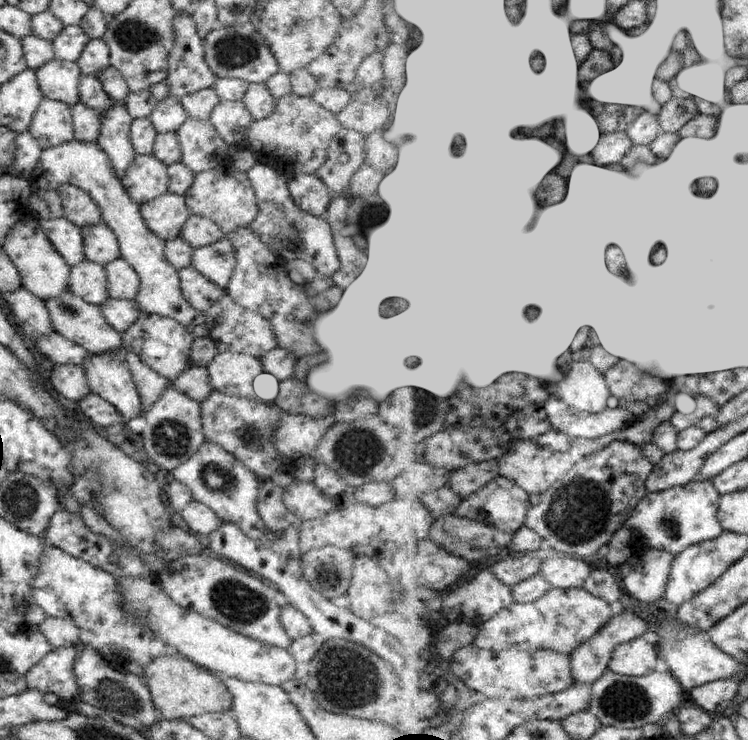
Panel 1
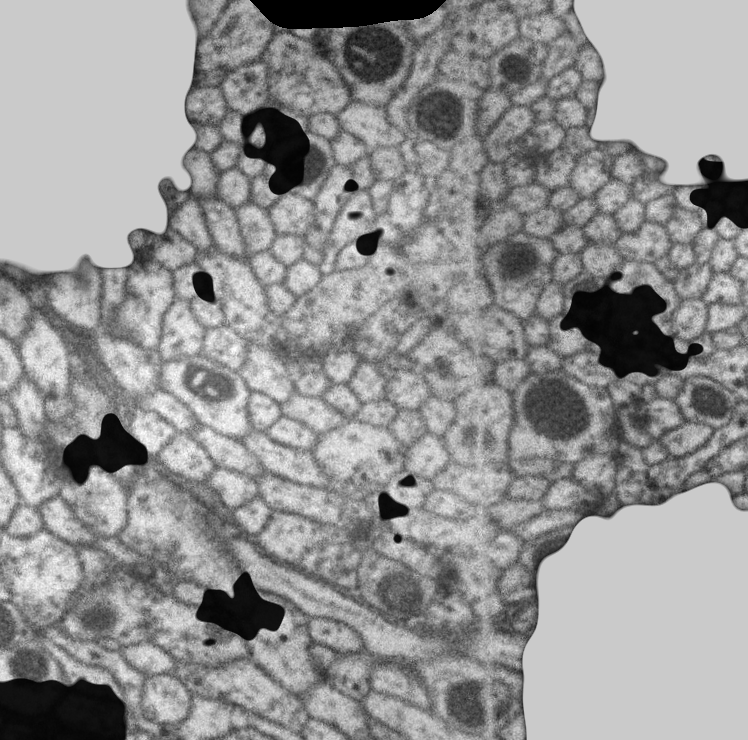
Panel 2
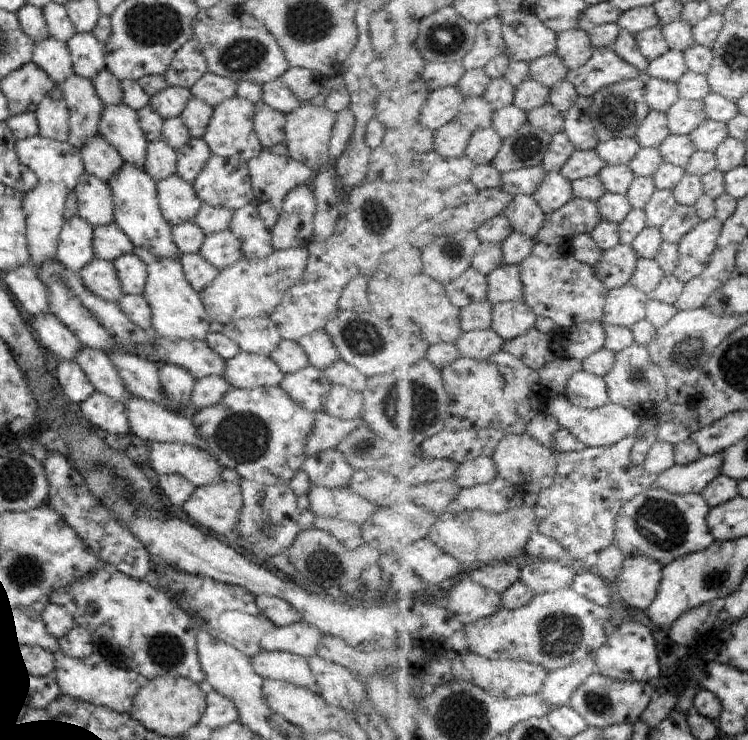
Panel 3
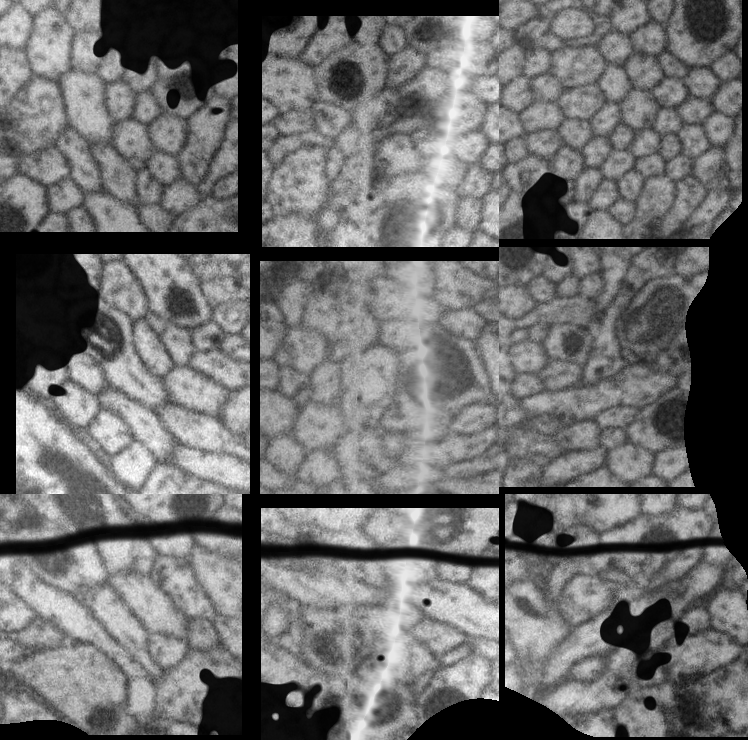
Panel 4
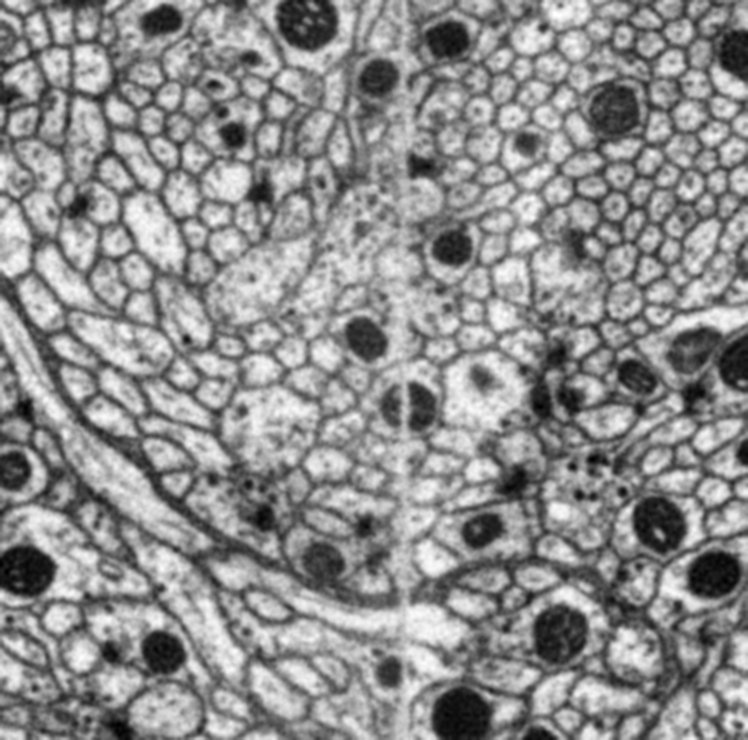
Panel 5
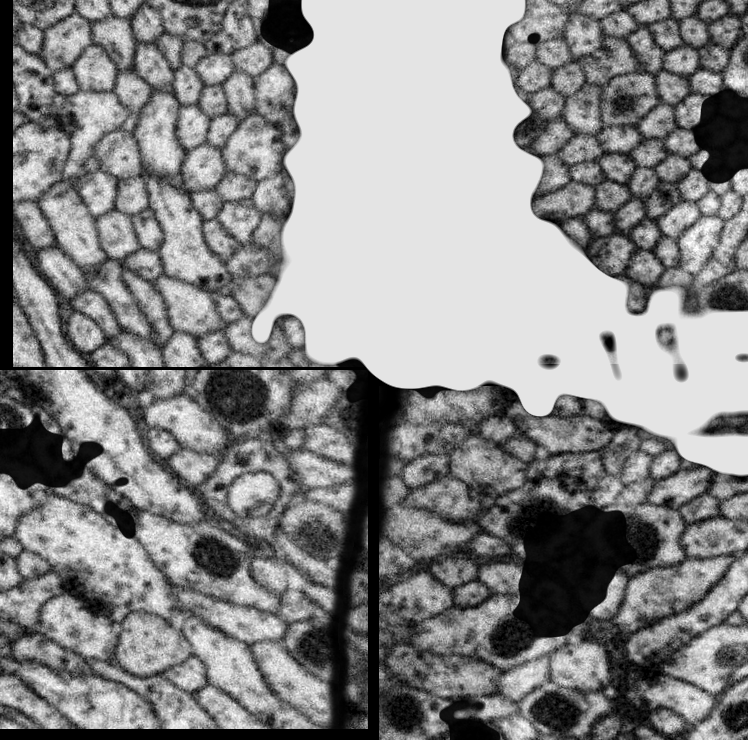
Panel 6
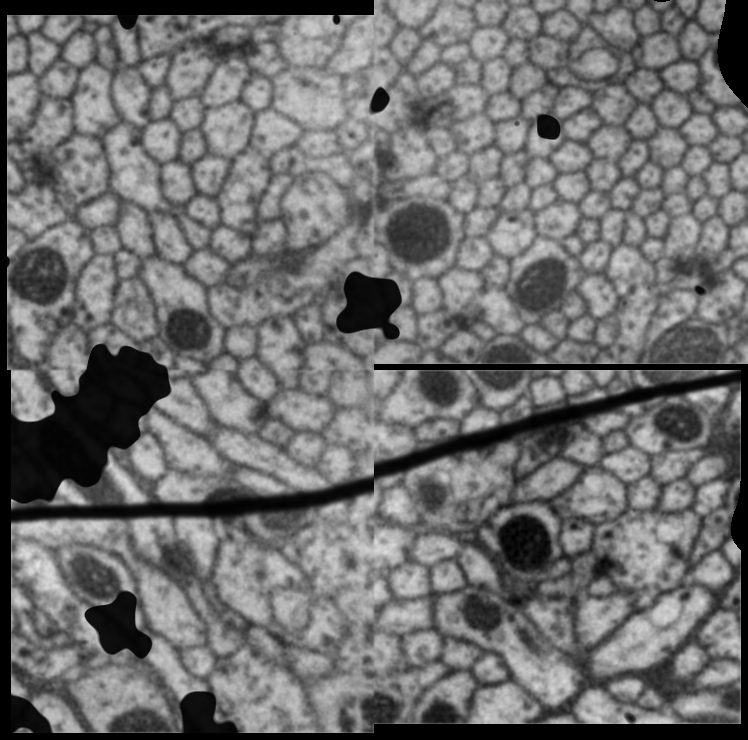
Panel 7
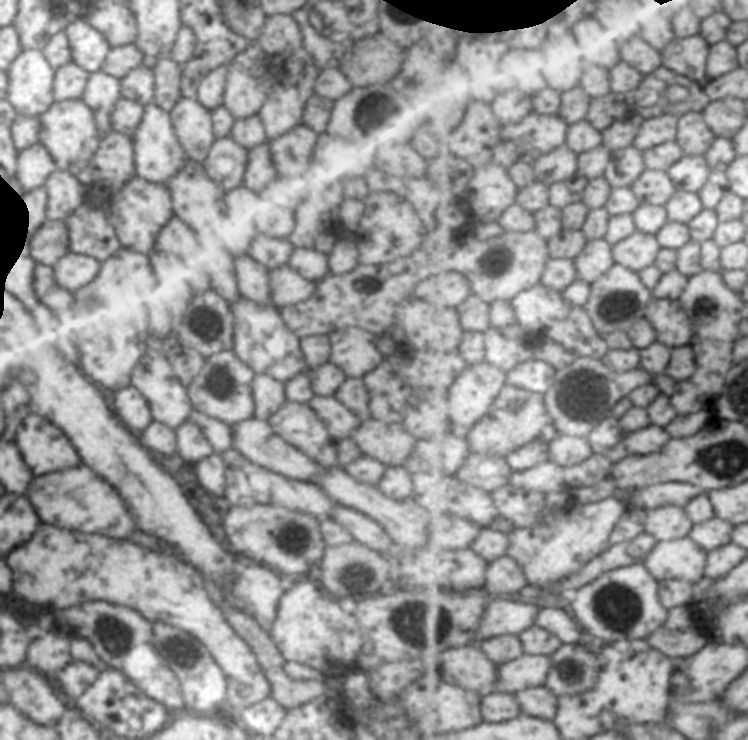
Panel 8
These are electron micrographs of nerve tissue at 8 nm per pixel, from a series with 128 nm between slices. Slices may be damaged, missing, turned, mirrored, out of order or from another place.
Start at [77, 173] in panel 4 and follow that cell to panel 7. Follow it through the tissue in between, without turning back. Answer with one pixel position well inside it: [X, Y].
[133, 228]

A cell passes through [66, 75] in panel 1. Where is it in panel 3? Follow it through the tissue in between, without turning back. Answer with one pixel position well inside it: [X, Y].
[78, 94]

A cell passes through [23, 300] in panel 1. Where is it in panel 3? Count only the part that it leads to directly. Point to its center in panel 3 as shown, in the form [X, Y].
[54, 336]

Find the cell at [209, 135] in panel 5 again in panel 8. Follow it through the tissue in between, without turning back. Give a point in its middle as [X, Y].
[291, 153]

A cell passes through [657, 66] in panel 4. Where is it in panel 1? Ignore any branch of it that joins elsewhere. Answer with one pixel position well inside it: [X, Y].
[673, 116]

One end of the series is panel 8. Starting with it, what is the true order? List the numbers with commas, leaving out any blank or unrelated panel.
8, 7, 4, 2, 5, 3, 6, 1

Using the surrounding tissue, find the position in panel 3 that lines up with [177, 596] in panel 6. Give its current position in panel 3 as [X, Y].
[197, 642]

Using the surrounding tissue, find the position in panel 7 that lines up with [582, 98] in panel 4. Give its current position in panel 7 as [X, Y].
[602, 139]

